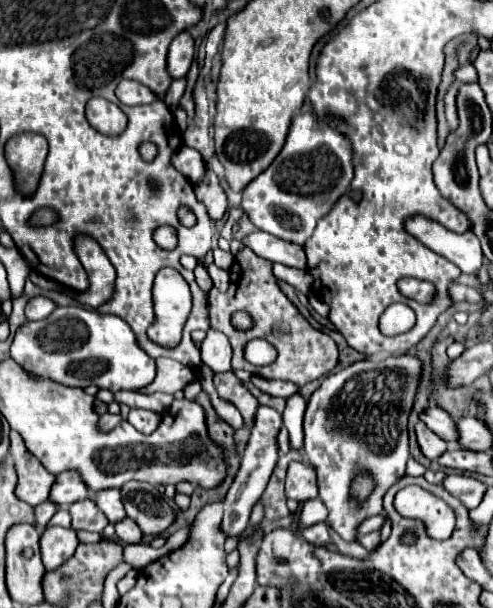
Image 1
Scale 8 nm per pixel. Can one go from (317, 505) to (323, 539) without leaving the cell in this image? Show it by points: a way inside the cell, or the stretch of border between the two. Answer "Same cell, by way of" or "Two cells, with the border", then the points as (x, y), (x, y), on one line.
Two cells, with the border (300, 533), (305, 529), (312, 528), (313, 525), (326, 522)

